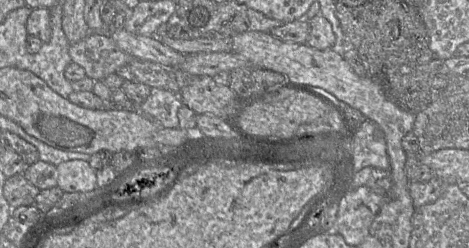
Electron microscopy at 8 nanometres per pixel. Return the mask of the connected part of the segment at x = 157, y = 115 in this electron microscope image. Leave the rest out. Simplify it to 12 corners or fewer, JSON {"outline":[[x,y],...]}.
{"outline":[[151,88],[138,109],[164,128],[179,128],[178,94]]}

